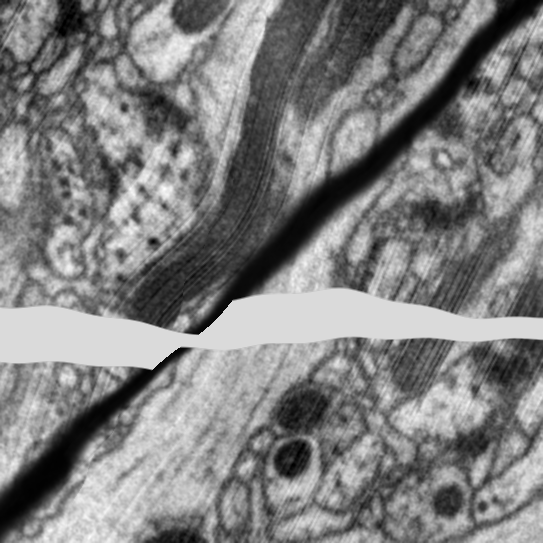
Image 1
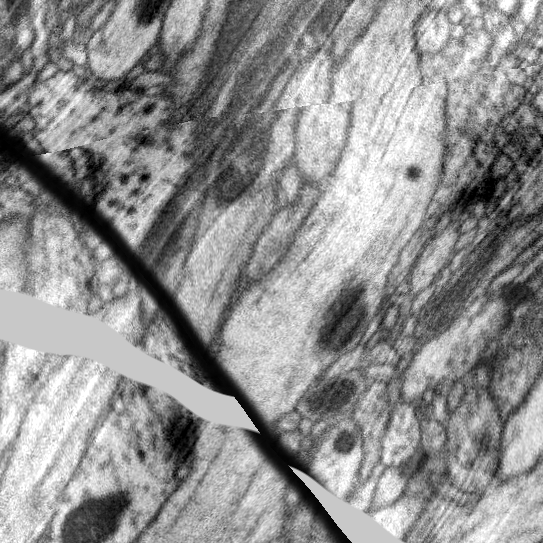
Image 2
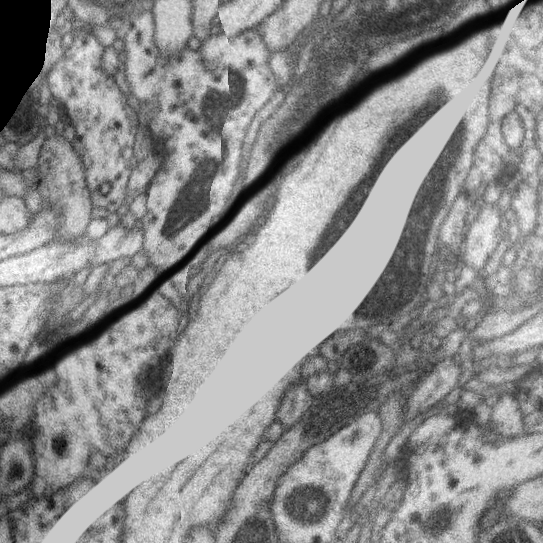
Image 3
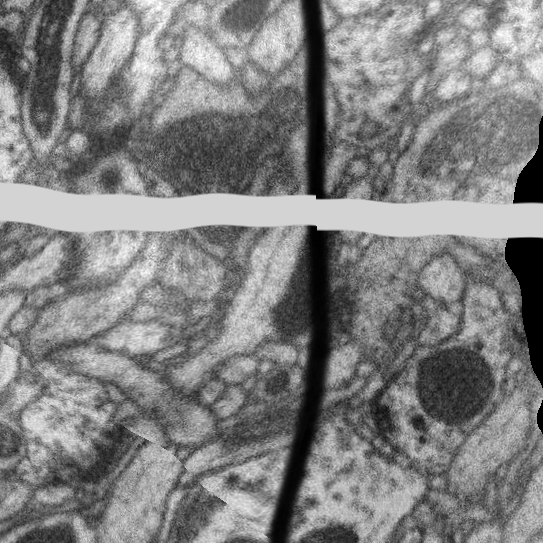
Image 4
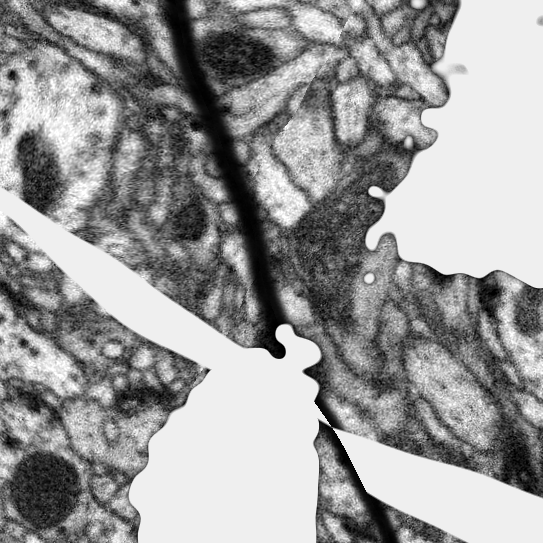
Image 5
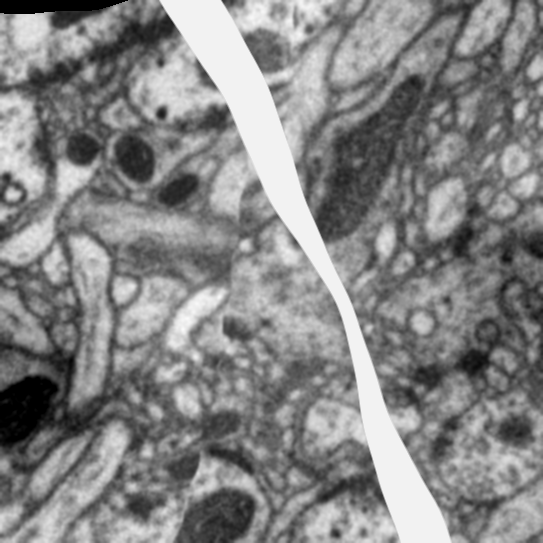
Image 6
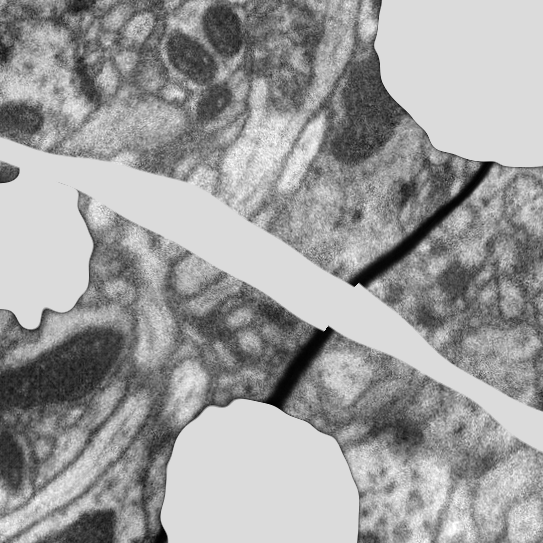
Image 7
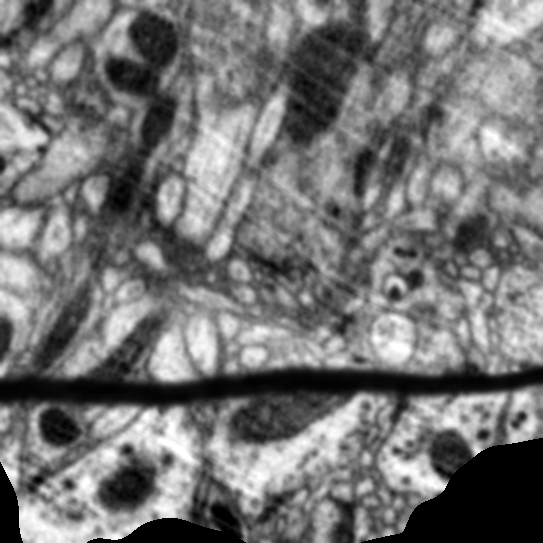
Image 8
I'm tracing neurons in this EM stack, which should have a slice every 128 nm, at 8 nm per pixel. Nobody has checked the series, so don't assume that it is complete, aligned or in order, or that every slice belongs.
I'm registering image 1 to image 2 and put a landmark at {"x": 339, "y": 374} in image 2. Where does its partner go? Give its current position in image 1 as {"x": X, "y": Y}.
{"x": 303, "y": 391}

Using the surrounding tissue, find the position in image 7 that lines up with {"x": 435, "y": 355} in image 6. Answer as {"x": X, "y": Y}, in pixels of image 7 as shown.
{"x": 444, "y": 274}

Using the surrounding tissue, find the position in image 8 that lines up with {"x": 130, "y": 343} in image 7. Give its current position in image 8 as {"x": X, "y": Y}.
{"x": 143, "y": 348}

